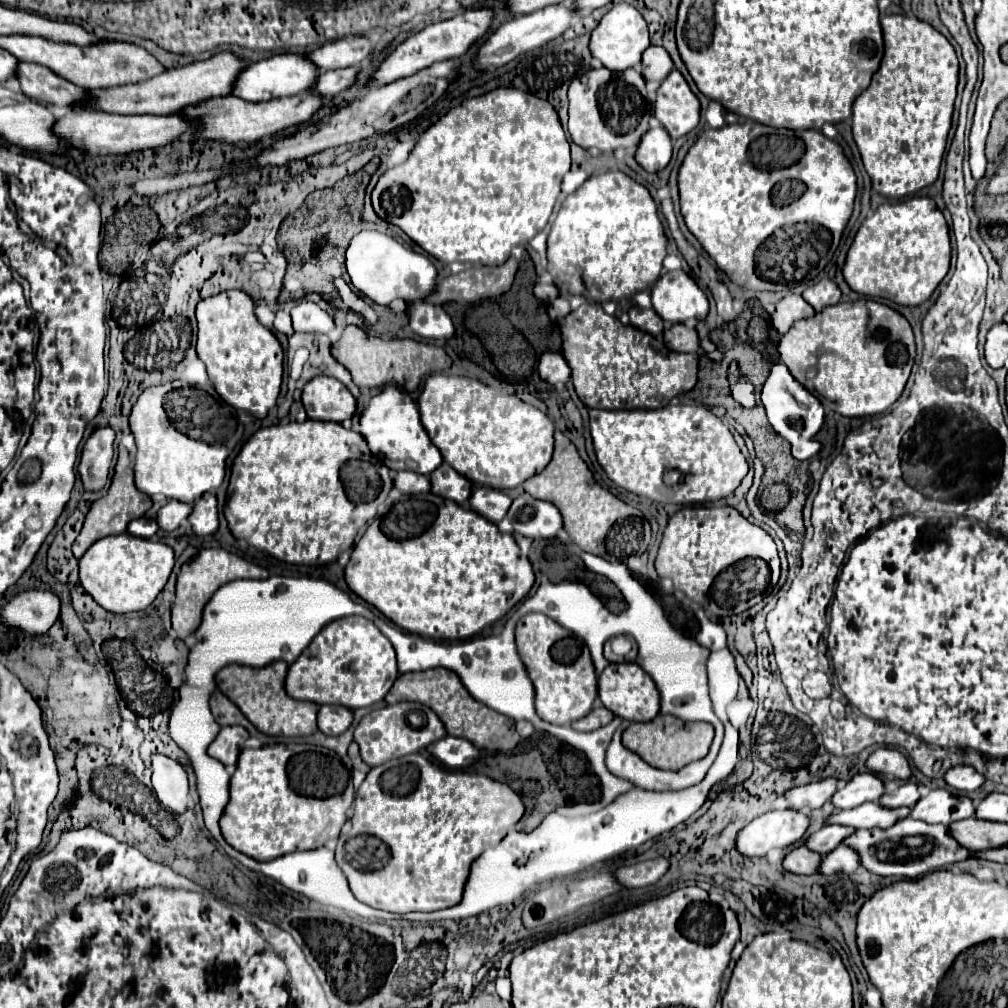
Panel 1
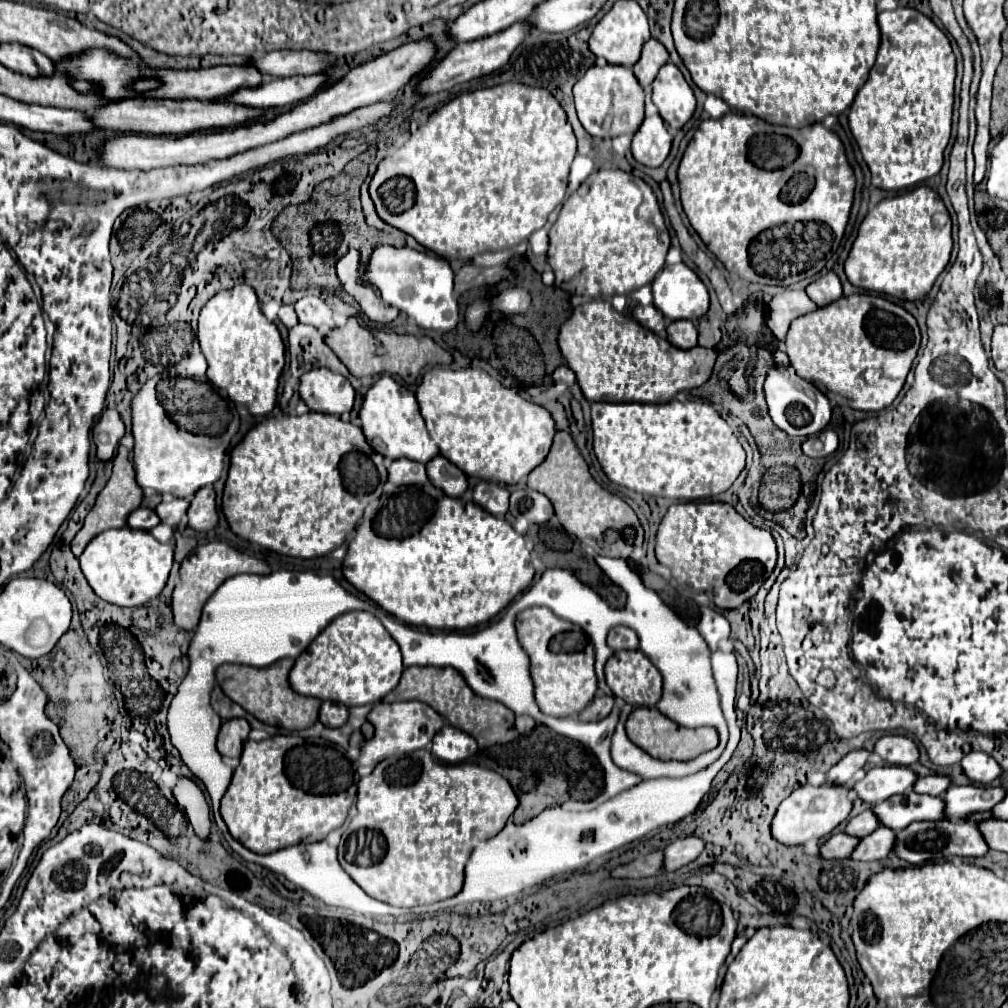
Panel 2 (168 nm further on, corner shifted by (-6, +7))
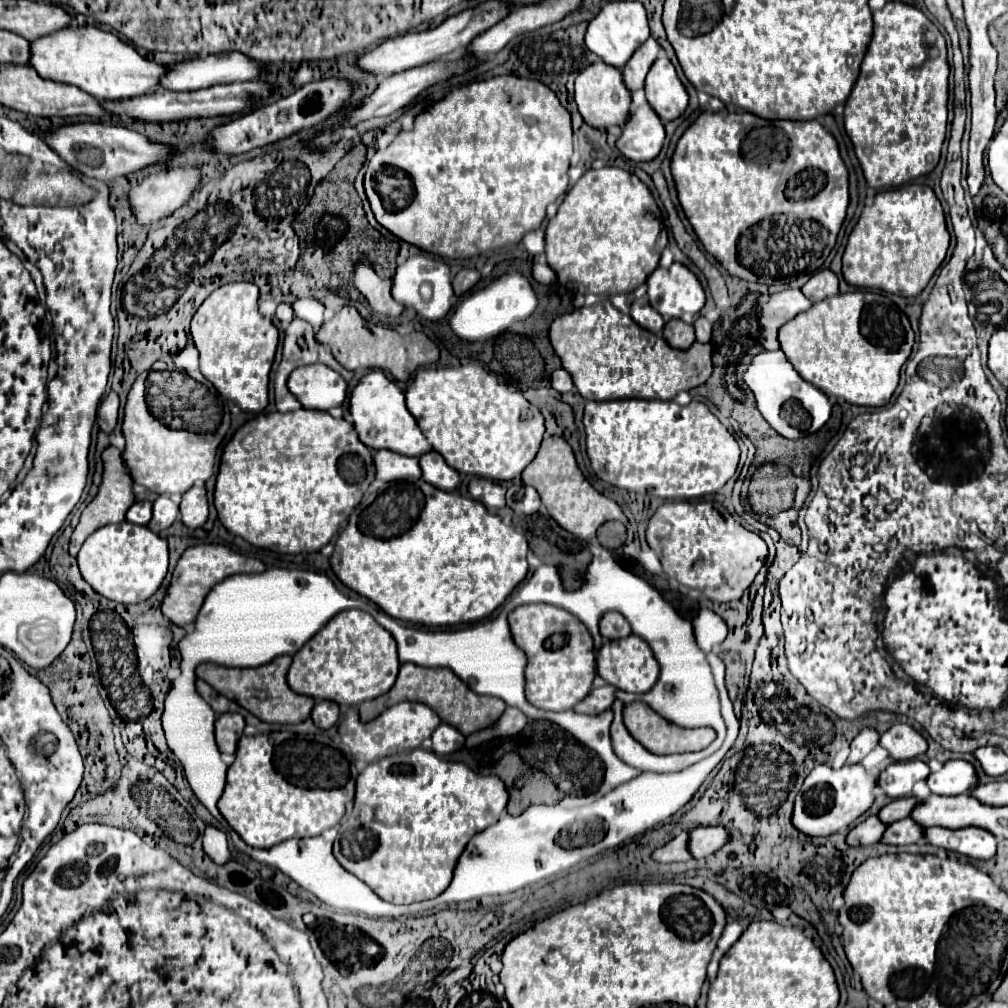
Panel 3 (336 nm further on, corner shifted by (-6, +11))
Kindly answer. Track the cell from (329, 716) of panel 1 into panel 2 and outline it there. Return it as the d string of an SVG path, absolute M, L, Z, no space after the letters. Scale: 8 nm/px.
M325 701L321 705L321 711L319 711L319 721L325 725L325 727L341 727L345 725L349 717L349 711L345 705L335 705L331 701Z

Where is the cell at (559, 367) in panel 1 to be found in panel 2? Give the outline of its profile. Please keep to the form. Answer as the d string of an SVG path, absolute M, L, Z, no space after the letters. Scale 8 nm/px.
M561 365L561 367L557 367L557 369L555 369L553 379L555 379L555 381L563 381L565 385L569 385L569 387L571 387L571 385L575 383L575 373L573 373L567 365Z

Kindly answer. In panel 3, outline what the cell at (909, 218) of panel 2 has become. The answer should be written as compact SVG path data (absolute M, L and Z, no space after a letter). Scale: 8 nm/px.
M905 185L877 193L871 207L865 207L849 235L842 257L842 275L849 285L881 289L901 297L917 297L943 263L949 249L945 213L927 185Z

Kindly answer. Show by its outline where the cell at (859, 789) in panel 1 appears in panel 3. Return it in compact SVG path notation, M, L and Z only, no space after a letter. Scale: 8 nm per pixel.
M911 759L911 761L903 761L903 763L891 763L879 775L877 787L881 787L887 797L899 799L899 797L911 795L913 783L925 779L927 775L929 775L929 767L919 759Z

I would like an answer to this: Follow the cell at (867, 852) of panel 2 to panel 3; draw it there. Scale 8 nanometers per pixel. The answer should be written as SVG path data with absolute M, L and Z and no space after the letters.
M903 819L887 825L887 833L879 839L883 845L911 845L923 837L923 827L919 827L913 819Z

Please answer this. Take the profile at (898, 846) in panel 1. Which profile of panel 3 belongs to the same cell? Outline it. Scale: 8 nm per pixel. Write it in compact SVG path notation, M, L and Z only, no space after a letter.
M925 827L923 839L947 851L957 851L973 859L991 859L995 855L995 837L979 827L963 829L943 829L943 827Z

